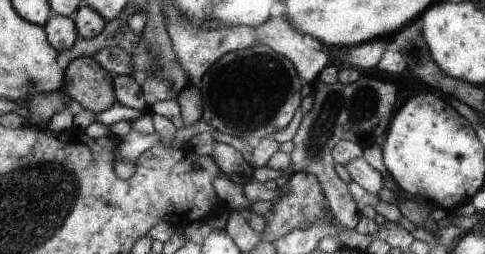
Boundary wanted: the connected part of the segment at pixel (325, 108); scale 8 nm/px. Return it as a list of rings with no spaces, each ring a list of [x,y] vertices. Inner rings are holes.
[[[363,73],[354,83],[348,85],[339,81],[335,84],[317,81],[313,84],[313,88],[315,97],[312,109],[303,116],[292,139],[294,147],[289,153],[290,165],[283,171],[272,169],[268,165],[254,168],[252,177],[253,180],[263,184],[270,179],[275,180],[282,176],[290,177],[298,171],[315,175],[319,184],[323,186],[334,222],[336,224],[341,223],[348,229],[355,229],[362,216],[359,212],[360,209],[357,208],[361,205],[354,202],[354,198],[348,190],[348,184],[336,174],[332,151],[334,146],[344,139],[359,142],[365,146],[375,145],[376,137],[387,133],[390,120],[397,109],[396,99],[398,99],[398,95],[396,91],[398,86],[395,82],[385,78],[378,79]]]

